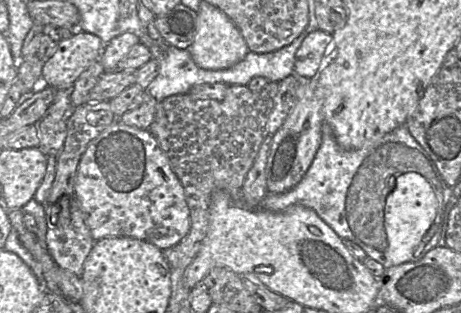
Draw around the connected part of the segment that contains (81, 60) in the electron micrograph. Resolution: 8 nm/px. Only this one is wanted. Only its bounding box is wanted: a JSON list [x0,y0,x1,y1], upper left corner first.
[41,31,104,120]

